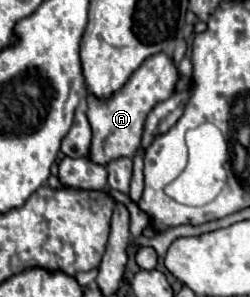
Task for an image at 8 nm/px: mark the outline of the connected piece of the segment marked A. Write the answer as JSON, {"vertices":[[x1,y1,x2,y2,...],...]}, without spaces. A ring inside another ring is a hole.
{"vertices":[[159,52,159,54,149,56,131,74,131,78,125,82,125,86,119,88,117,92,113,92,113,96,109,96,105,100,105,106,101,106,101,100,97,96,89,94,87,96,87,118,93,128,89,160,105,166,109,160,115,160,121,156,133,158,141,146,141,134,143,134,143,124,145,124,147,114,151,112,151,108,157,102,167,100,175,92,177,78,179,78,179,72,177,72,177,66,173,64,173,60,167,54]]}

